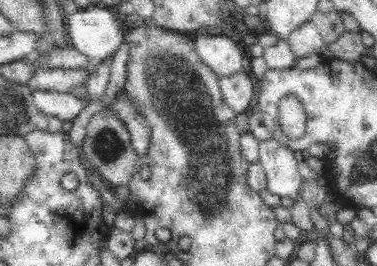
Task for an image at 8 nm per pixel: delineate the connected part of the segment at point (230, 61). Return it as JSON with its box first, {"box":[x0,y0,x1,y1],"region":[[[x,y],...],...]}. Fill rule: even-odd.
{"box":[193,31,245,77],"region":[[[197,31],[193,39],[200,59],[218,77],[229,76],[242,71],[242,59],[245,53],[241,52],[236,42],[219,32],[206,33]]]}

